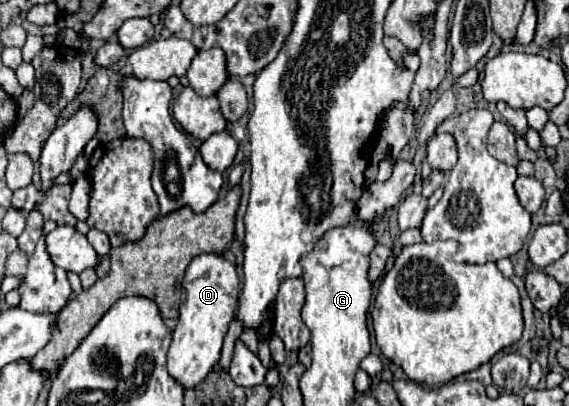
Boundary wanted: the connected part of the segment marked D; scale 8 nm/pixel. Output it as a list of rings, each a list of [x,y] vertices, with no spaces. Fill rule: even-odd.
[[[202,254],[194,258],[182,282],[182,300],[178,326],[168,350],[168,374],[186,390],[196,388],[208,372],[218,364],[228,324],[238,308],[240,278],[236,266],[218,254]]]

